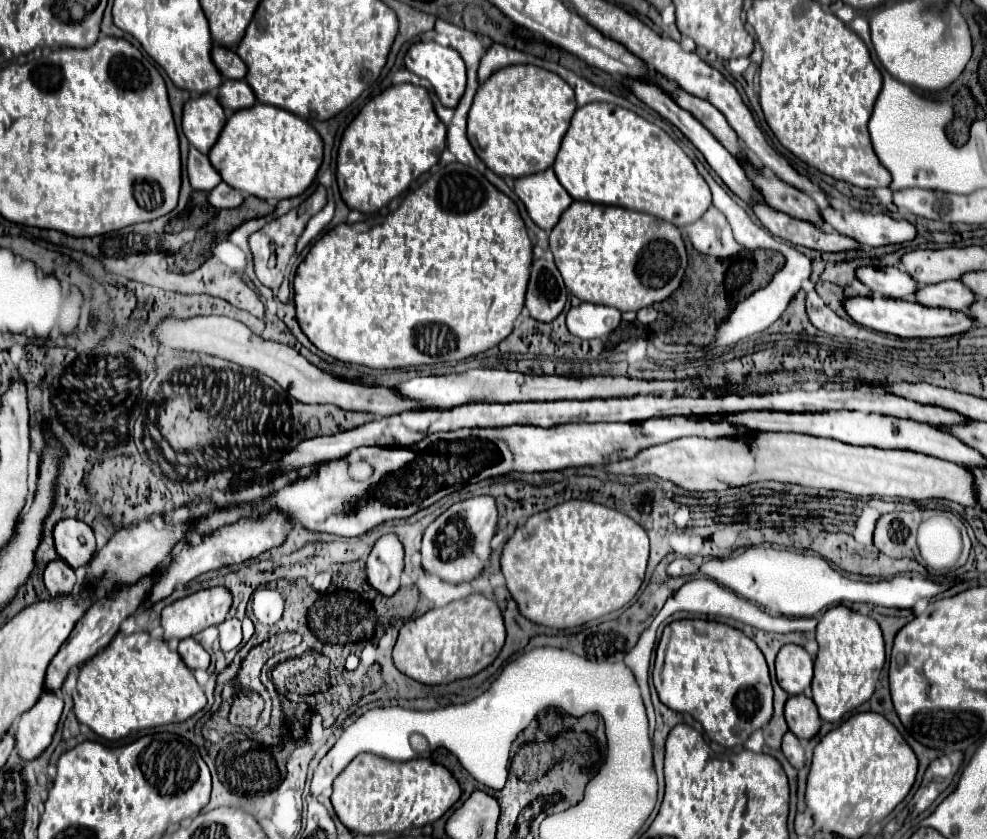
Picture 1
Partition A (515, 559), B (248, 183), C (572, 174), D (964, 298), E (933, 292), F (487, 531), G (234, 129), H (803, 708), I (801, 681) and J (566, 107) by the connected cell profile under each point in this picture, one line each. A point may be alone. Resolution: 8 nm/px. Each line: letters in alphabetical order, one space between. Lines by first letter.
A
B G
C
D E
F
H
I
J

